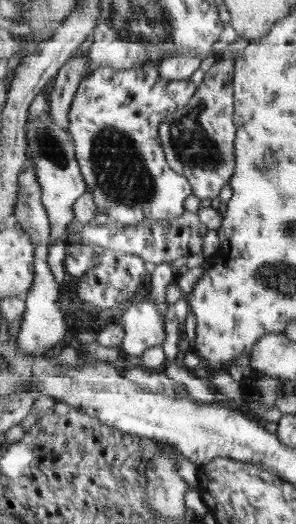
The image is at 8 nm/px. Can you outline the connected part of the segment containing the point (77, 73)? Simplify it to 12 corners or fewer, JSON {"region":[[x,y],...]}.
{"region":[[73,57],[56,76],[50,108],[68,132],[71,105],[89,65]]}

